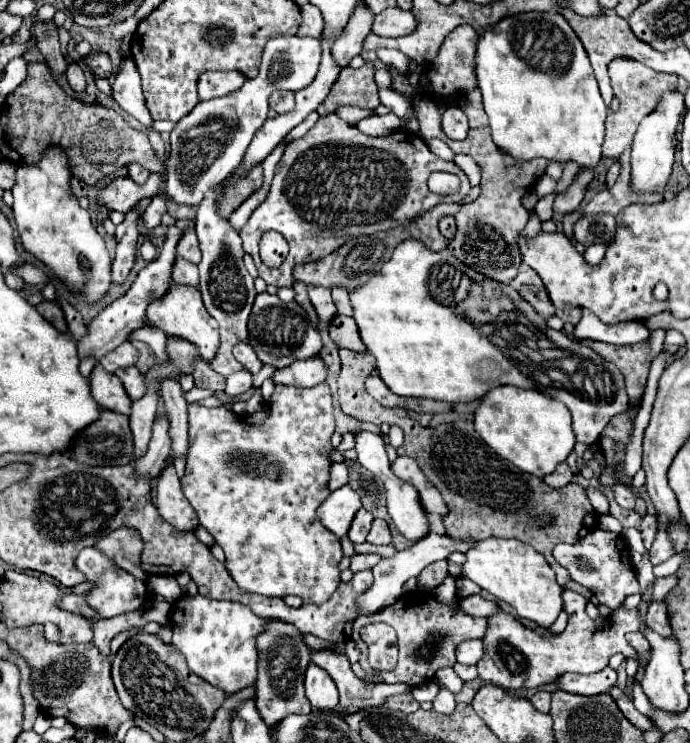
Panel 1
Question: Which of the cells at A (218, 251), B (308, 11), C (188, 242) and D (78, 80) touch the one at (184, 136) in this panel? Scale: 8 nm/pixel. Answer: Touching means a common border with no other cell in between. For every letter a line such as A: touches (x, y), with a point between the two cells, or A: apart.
A: touches (208, 189)
B: touches (309, 36)
C: apart
D: apart

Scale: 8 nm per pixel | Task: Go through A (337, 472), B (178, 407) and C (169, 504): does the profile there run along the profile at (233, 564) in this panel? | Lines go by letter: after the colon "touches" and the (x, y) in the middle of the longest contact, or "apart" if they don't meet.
A: touches (328, 477)
B: touches (188, 429)
C: touches (189, 503)

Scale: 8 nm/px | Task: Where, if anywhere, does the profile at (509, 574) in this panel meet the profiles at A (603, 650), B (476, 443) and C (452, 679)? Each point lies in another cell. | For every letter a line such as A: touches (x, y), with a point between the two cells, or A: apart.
A: touches (517, 618)
B: touches (533, 549)
C: apart

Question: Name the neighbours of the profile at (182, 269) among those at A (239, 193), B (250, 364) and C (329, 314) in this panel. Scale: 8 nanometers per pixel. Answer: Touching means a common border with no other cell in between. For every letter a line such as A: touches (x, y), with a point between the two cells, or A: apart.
A: apart
B: apart
C: apart

